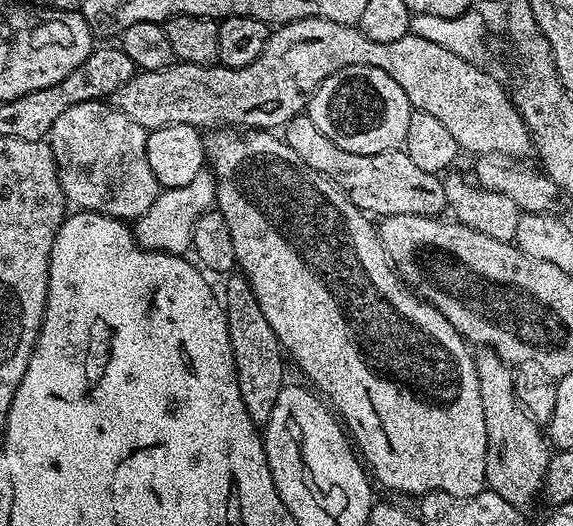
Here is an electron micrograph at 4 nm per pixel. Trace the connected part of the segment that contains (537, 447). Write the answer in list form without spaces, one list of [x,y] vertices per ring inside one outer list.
[[[492,351],[475,356],[474,366],[480,379],[480,403],[484,403],[486,444],[486,489],[500,495],[517,509],[525,510],[542,492],[542,480],[548,471],[552,446],[535,421],[518,403],[514,386],[515,370]]]

